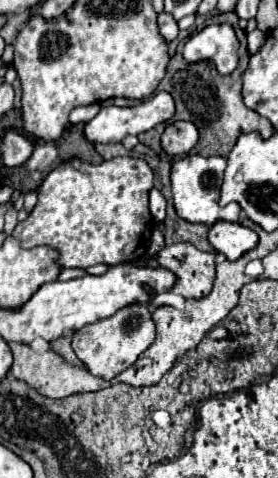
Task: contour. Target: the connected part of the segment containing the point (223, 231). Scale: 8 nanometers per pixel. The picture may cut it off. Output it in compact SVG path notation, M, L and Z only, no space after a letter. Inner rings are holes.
M219 221L209 229L209 243L229 261L237 261L241 255L257 247L259 235L241 223Z

